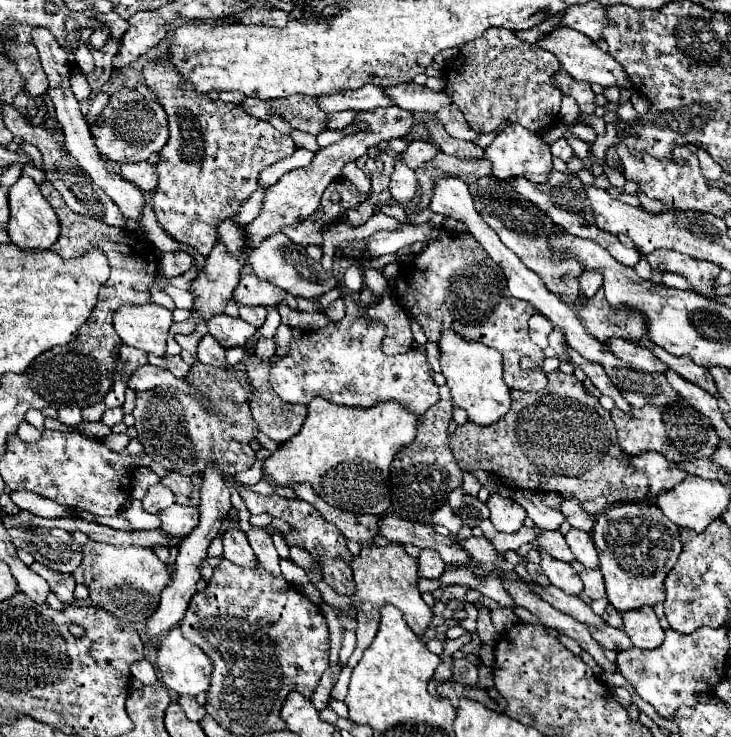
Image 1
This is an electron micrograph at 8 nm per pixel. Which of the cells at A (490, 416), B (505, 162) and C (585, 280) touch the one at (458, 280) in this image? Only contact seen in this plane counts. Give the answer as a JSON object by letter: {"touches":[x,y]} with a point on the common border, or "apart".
{"A":{"touches":[482,344]},"B":"apart","C":"apart"}

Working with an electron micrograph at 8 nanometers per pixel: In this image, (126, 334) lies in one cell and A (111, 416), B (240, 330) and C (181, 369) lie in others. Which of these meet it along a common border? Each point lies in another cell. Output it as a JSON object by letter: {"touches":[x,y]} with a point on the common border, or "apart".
{"A":"apart","B":"apart","C":{"touches":[155,355]}}

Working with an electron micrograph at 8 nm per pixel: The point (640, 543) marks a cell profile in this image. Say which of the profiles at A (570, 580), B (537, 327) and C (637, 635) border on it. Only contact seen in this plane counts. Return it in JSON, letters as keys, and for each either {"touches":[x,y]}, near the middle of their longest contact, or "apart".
{"A":"apart","B":"apart","C":{"touches":[637,609]}}

